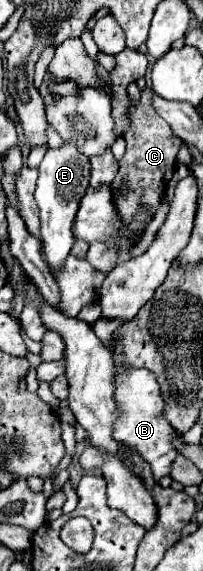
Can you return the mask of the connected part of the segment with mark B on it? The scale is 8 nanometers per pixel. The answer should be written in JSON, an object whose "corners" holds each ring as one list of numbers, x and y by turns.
{"corners":[[117,367,117,369,119,371,115,381,115,401,119,403,119,409,123,415,113,425,113,437,125,447,139,451,139,455,151,465,155,481,159,481,163,475,169,473,171,461,177,455,171,445,173,427,161,417,163,399,161,399,159,385,155,381,155,375,147,369,129,369,129,371,123,371,123,367]]}

